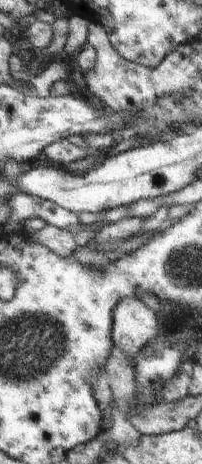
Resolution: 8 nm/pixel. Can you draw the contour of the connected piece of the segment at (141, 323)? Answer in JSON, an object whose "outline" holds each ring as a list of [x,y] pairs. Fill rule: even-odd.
{"outline":[[[124,299],[117,303],[116,320],[113,321],[113,340],[131,359],[139,354],[149,341],[159,337],[159,319],[139,299]]]}

